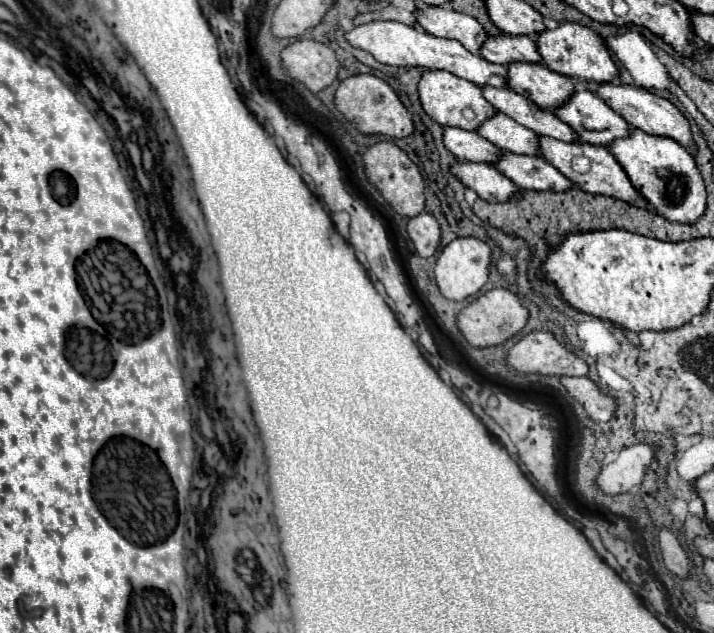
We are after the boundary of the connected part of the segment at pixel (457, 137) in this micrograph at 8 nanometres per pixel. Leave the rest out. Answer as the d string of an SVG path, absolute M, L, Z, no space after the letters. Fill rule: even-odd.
M444 128L444 144L458 158L468 162L496 164L502 158L502 150L482 138L478 132L466 132L462 128Z

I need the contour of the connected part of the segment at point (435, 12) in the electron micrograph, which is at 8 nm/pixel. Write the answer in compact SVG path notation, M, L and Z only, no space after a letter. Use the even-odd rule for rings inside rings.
M422 6L418 10L418 24L432 36L458 40L468 52L474 54L480 54L480 48L488 38L476 18L454 12L446 6Z

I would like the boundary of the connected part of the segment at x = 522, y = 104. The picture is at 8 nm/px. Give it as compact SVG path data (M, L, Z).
M482 88L484 98L502 114L510 116L518 124L534 130L538 136L550 136L564 142L578 142L578 134L564 124L552 110L538 108L532 100L526 100L510 88Z

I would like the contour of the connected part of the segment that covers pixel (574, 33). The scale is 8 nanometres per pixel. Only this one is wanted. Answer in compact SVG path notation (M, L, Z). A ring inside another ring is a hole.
M562 22L558 28L544 30L542 34L538 34L536 44L542 54L544 64L558 74L578 78L582 82L594 82L594 84L606 84L620 76L620 70L614 64L604 38L596 34L592 28L586 28L582 24Z

